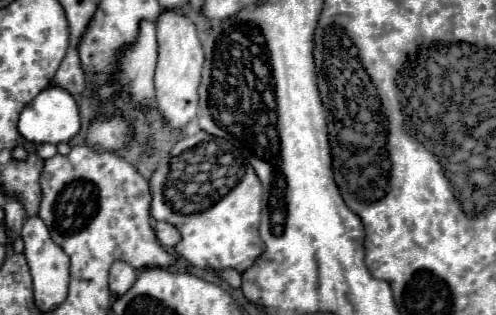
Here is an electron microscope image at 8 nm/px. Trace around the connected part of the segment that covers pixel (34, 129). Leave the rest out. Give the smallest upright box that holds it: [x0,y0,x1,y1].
[19,88,81,144]

